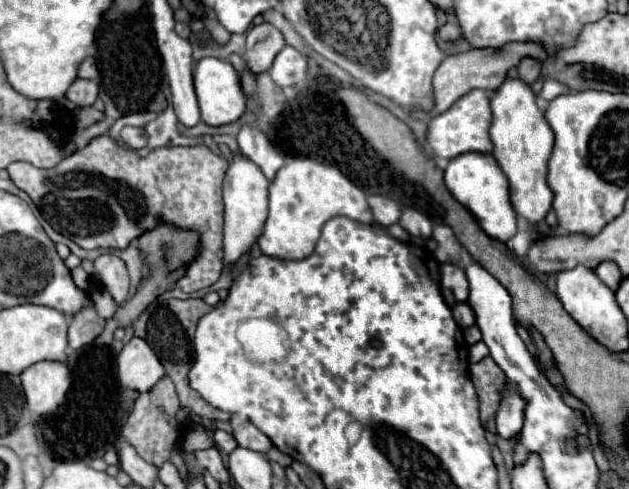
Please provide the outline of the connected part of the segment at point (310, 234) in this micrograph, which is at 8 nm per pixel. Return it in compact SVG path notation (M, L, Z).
M289 156L269 186L269 216L259 236L259 248L267 256L283 260L307 258L321 236L323 224L333 216L347 216L363 224L373 222L365 192L339 168L315 158Z

